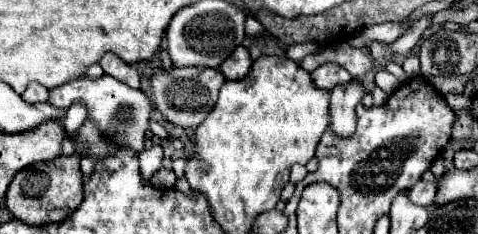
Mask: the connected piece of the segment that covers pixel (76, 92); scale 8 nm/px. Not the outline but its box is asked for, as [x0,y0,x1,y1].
[49,75,153,153]

